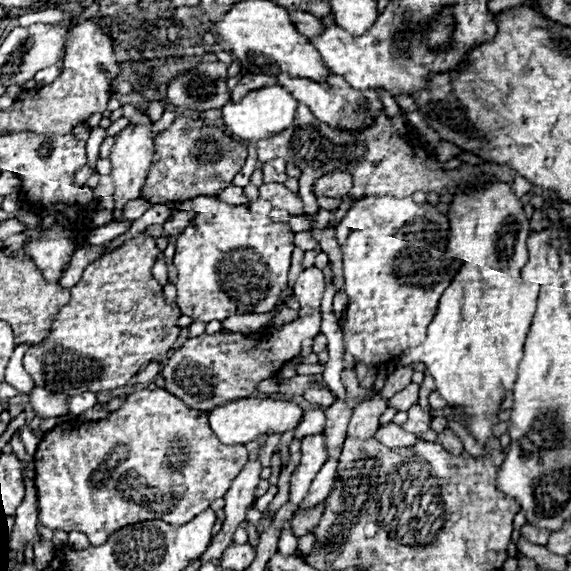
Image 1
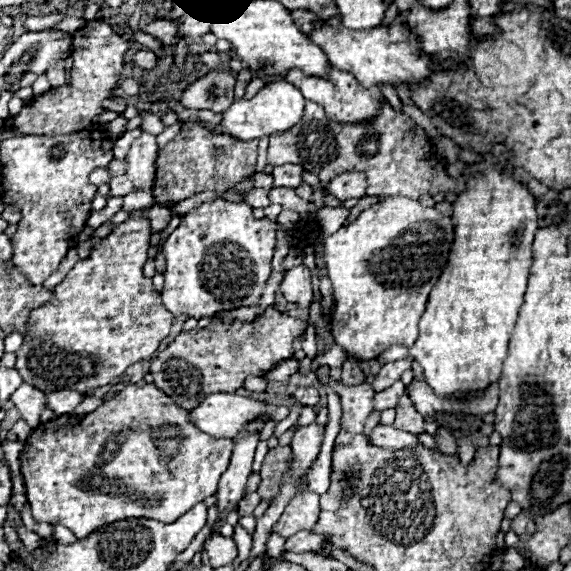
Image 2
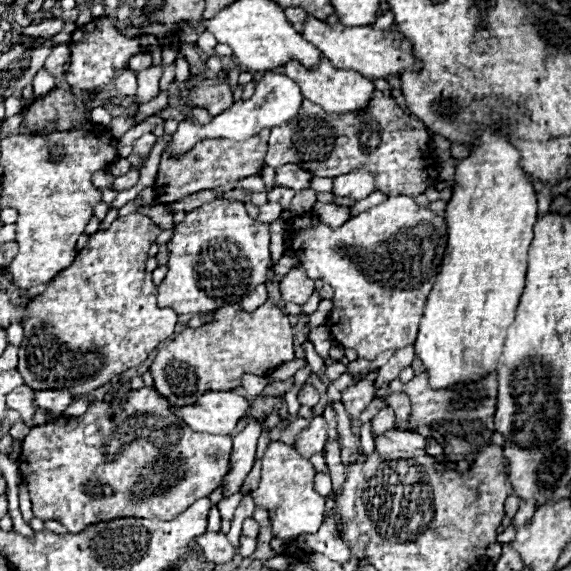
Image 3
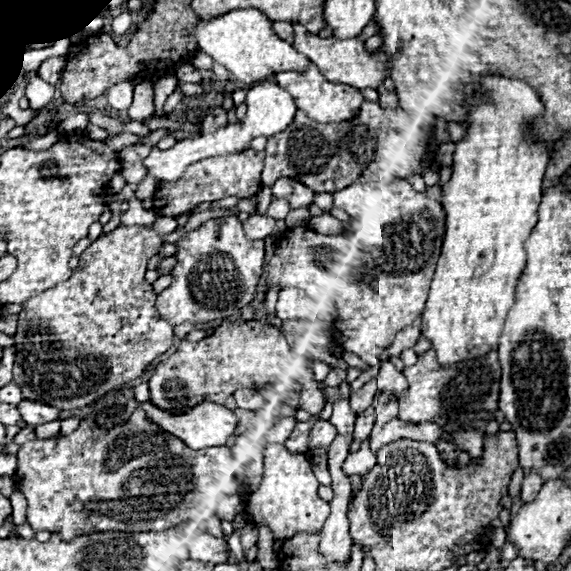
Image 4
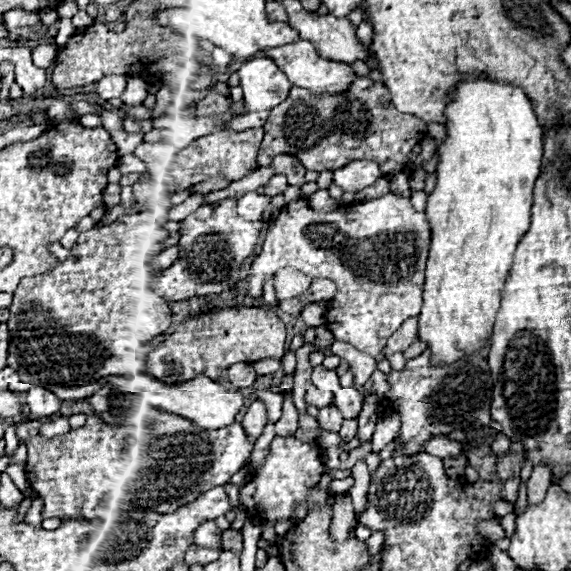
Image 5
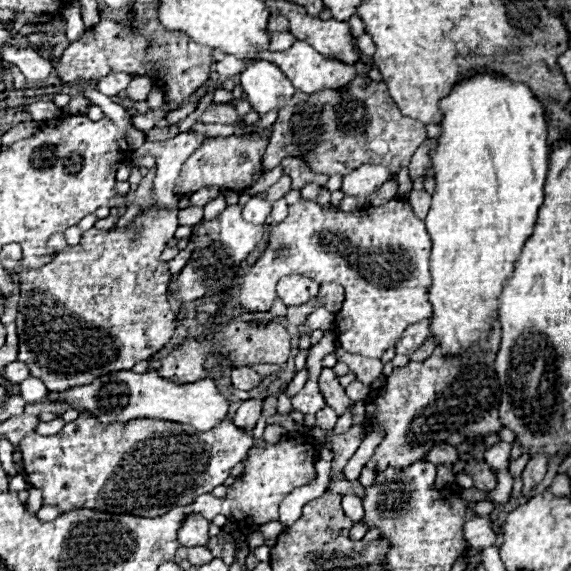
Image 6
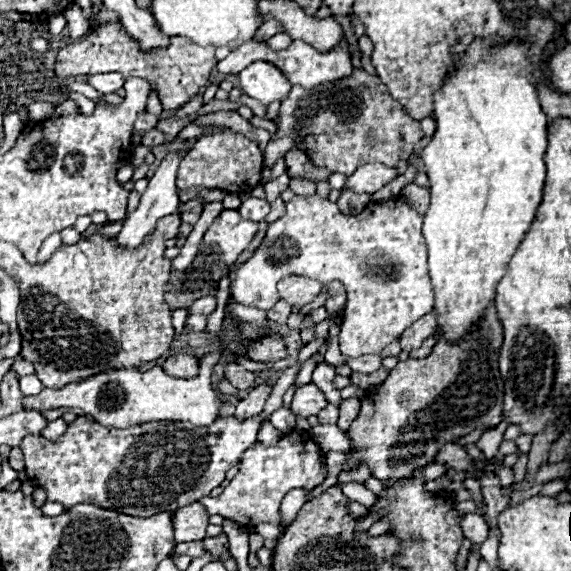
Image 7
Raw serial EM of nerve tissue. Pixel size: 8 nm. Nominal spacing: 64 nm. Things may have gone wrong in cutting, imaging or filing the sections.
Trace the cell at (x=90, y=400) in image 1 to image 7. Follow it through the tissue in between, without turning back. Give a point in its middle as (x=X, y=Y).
(x=30, y=385)

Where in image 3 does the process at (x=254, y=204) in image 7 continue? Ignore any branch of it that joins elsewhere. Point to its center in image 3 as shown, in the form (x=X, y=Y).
(x=270, y=213)

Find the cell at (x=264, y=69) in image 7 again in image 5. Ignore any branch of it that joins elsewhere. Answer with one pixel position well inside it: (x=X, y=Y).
(x=264, y=85)

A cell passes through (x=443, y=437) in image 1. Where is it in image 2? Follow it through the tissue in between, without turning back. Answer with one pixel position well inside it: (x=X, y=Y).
(x=447, y=444)

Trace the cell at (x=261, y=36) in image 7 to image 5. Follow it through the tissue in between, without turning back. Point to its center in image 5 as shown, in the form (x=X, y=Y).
(x=275, y=11)

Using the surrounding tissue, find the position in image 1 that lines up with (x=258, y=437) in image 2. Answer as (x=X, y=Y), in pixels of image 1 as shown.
(x=269, y=439)

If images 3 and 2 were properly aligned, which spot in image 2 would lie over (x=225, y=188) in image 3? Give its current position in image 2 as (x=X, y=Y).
(x=225, y=188)

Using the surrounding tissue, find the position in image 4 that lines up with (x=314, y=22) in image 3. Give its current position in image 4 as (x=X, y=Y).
(x=310, y=37)

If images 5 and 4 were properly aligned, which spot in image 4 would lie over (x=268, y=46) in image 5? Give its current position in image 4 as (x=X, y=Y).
(x=270, y=67)

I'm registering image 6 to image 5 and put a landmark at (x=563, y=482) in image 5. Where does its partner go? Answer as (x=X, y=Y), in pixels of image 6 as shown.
(x=555, y=486)

